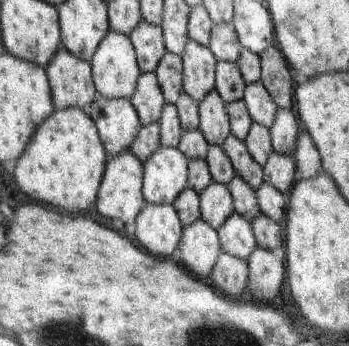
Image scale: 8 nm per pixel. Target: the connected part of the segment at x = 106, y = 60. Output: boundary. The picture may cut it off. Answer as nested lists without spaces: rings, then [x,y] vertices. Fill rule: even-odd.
[[[109,31],[90,61],[98,93],[106,98],[132,98],[142,69],[130,36]]]

